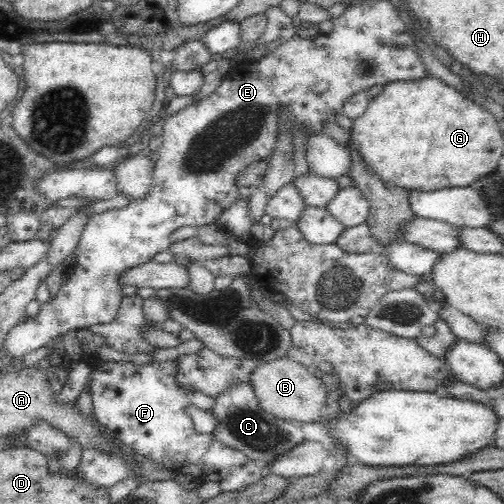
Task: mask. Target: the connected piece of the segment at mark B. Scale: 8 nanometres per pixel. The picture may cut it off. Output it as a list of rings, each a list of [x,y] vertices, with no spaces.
[[[286,358],[259,363],[251,375],[249,383],[259,400],[259,405],[268,414],[289,422],[320,422],[322,406],[326,398],[326,388],[320,378],[316,378],[312,369]]]

